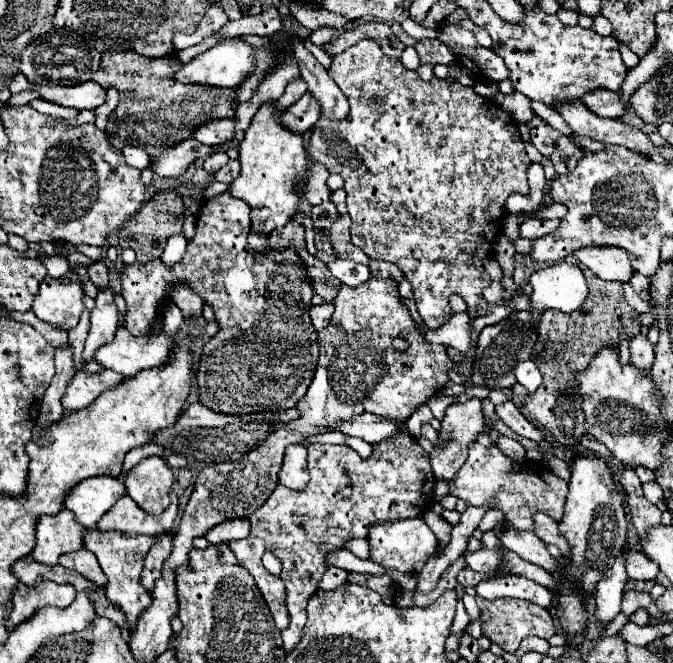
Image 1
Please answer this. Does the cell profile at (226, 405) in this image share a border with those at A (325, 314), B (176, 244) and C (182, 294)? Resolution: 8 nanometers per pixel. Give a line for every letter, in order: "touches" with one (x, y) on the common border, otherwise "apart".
A: touches (311, 319)
B: touches (178, 260)
C: touches (189, 290)

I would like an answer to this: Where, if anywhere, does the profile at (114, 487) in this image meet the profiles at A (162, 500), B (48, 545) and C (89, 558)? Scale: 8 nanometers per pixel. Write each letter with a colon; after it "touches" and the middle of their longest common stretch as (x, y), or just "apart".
A: touches (124, 485)
B: touches (75, 518)
C: apart

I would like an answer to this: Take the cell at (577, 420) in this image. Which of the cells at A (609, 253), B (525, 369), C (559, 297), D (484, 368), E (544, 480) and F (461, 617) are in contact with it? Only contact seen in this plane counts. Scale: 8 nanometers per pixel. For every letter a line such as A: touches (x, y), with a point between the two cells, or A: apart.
A: touches (593, 272)
B: touches (541, 376)
C: touches (581, 303)
D: touches (535, 342)
E: apart
F: apart

